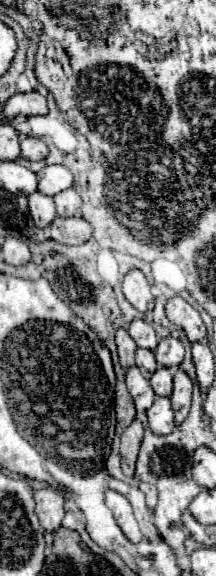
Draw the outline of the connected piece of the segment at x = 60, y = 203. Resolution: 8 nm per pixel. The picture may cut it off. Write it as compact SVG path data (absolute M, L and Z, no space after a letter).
M73 188L59 192L57 196L53 196L53 200L59 216L75 216L81 210L81 196Z

